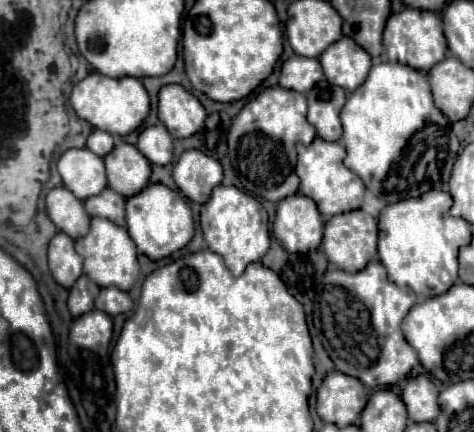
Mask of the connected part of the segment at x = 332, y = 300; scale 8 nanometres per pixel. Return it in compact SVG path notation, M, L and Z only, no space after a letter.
M380 261L368 263L358 273L328 271L322 283L322 331L334 347L336 357L348 363L346 373L358 377L370 389L400 385L418 363L416 351L406 343L400 329L408 309L418 301L416 293L388 281Z

